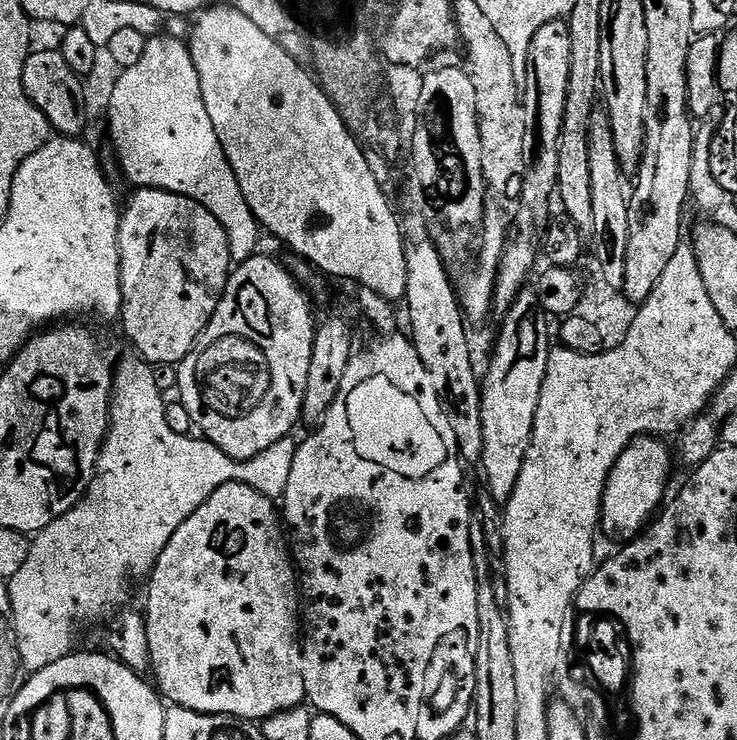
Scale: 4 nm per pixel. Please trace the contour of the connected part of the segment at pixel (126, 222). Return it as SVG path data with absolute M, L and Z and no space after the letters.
M157 188L133 191L132 201L120 218L120 278L124 286L122 321L124 332L132 339L139 355L149 365L179 365L192 352L196 339L212 321L216 308L224 298L228 278L234 271L232 248L226 230L198 202Z

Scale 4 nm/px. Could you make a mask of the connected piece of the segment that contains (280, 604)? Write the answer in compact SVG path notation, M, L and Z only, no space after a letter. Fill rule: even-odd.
M224 484L218 490L214 490L214 494L210 494L210 498L202 506L198 506L198 510L194 510L194 514L190 514L190 518L186 518L186 522L182 522L182 526L178 526L178 530L174 534L174 538L170 538L170 542L166 546L166 550L162 550L162 554L156 560L156 566L152 570L148 584L148 612L146 611L146 638L148 639L148 649L150 650L150 665L151 675L156 675L154 679L155 687L158 689L161 697L165 701L171 702L178 708L189 708L195 712L201 712L207 716L235 716L236 719L245 722L263 722L269 716L276 716L280 712L288 712L291 708L301 707L305 703L306 697L304 694L304 675L302 674L302 662L304 661L304 653L302 651L302 596L298 591L298 572L294 567L294 561L290 555L289 545L286 543L286 532L282 527L281 517L278 515L276 508L269 497L263 496L257 488L251 488L249 484Z

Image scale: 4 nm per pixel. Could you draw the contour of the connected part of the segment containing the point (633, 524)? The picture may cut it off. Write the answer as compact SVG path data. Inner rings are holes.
M641 436L622 454L606 484L604 502L600 507L600 528L614 536L632 536L657 502L665 503L664 490L668 486L668 475L672 472L674 456L668 453L663 439Z

